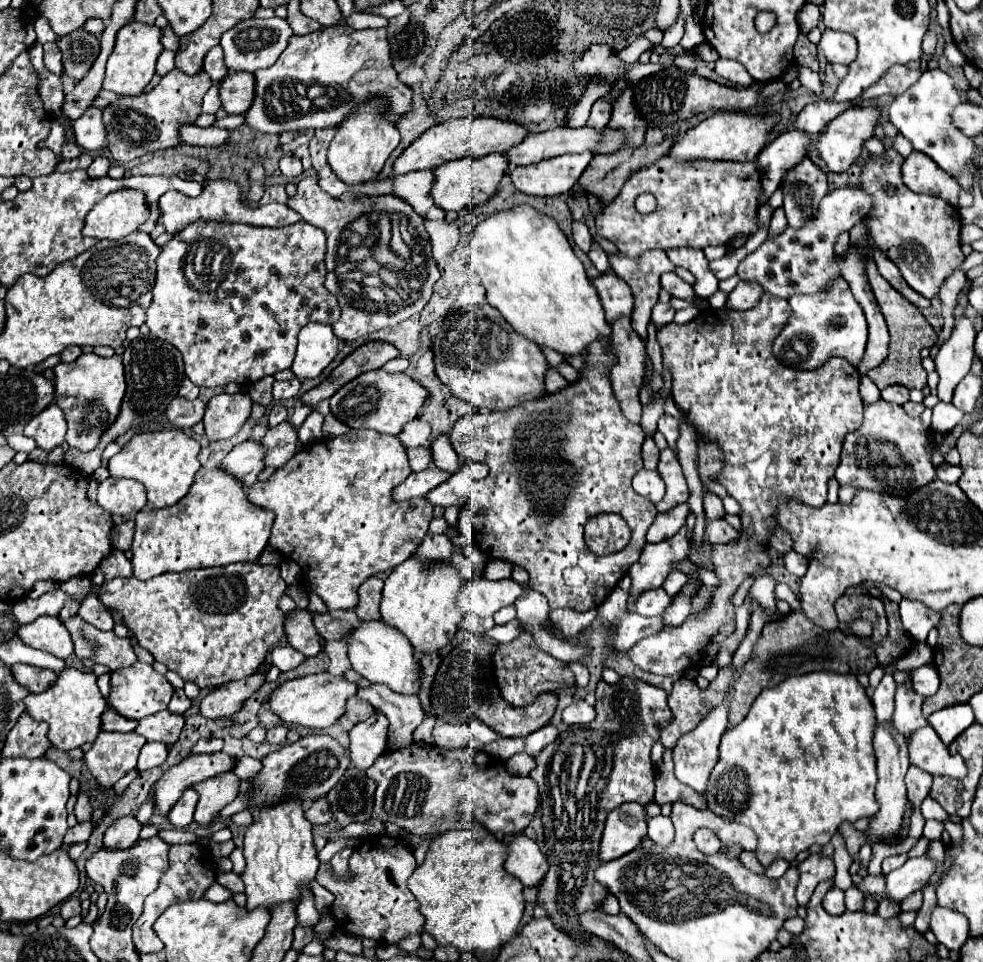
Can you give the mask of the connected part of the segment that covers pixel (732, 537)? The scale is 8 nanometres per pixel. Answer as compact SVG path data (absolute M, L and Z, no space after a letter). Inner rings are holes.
M713 520L705 526L705 540L711 544L729 544L739 540L739 532L731 528L725 520Z

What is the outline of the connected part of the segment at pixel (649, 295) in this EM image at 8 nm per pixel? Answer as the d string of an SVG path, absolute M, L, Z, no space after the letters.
M649 250L649 252L645 252L639 258L625 258L623 254L609 256L609 258L611 258L613 272L619 278L623 278L629 284L631 292L633 292L633 298L635 298L635 306L633 306L633 314L631 314L631 318L633 318L633 330L645 342L647 340L647 324L651 320L651 310L653 310L653 306L657 304L657 298L659 298L659 278L665 272L675 272L675 264L667 258L667 254L663 250Z

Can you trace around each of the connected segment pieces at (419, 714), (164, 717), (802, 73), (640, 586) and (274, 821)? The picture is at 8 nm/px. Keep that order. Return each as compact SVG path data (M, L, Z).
M373 684L369 688L359 688L359 698L371 702L389 720L389 748L407 746L413 742L413 730L423 722L425 710L419 696L405 696L393 692L385 684Z
M161 710L153 716L145 716L143 720L139 720L139 726L135 732L145 736L147 740L157 740L157 742L171 746L177 742L179 734L183 730L183 724L185 724L185 720L181 714Z
M799 67L799 81L803 87L811 90L815 94L820 94L822 92L822 82L820 81L817 72L814 72L808 67Z
M681 528L675 536L657 542L647 544L639 562L635 562L629 570L631 576L631 590L627 600L627 610L635 612L635 600L639 594L659 588L667 574L673 570L675 560L685 560L689 556L689 540L685 536L685 528Z
M297 798L263 806L255 820L247 826L243 854L247 860L245 872L241 874L245 882L245 896L247 908L271 908L281 902L301 900L301 886L309 886L311 880L317 876L319 858L313 846L313 824L305 818L303 802Z

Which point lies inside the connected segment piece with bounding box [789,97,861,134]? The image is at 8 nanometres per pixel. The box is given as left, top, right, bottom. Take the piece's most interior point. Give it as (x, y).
(813, 116)

